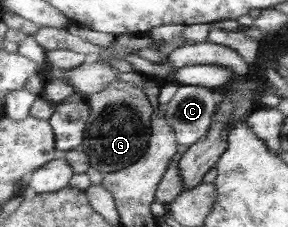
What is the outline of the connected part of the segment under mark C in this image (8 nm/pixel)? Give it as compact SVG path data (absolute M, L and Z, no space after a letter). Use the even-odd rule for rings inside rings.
M182 86L166 105L166 119L175 127L180 145L190 147L211 129L220 104L213 89Z

